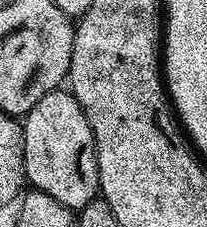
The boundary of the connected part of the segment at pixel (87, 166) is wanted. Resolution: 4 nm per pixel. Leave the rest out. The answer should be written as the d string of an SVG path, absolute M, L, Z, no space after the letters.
M66 88L41 95L22 118L23 175L32 190L57 199L66 209L78 211L96 200L99 193L99 164L95 136L85 119L85 111Z

